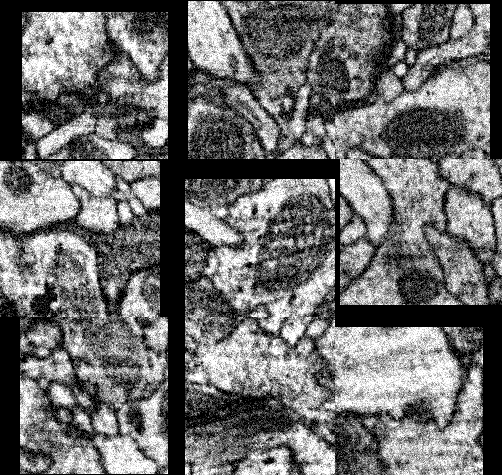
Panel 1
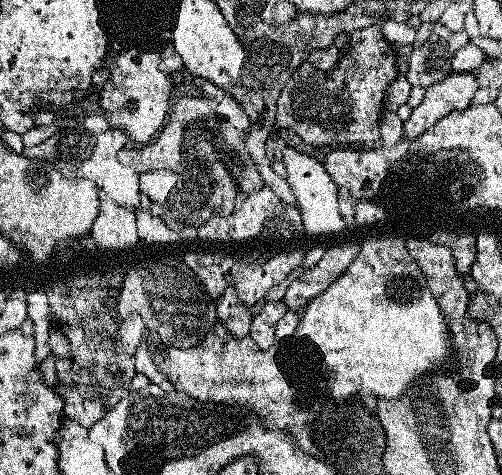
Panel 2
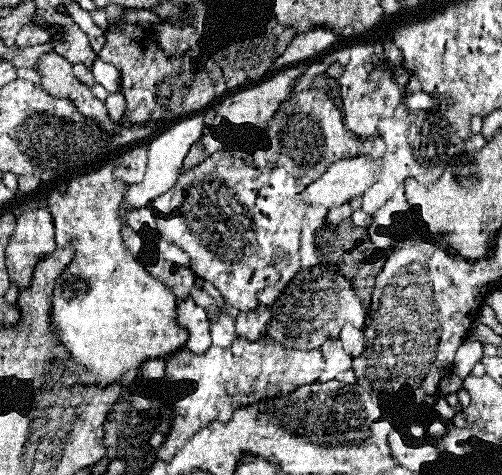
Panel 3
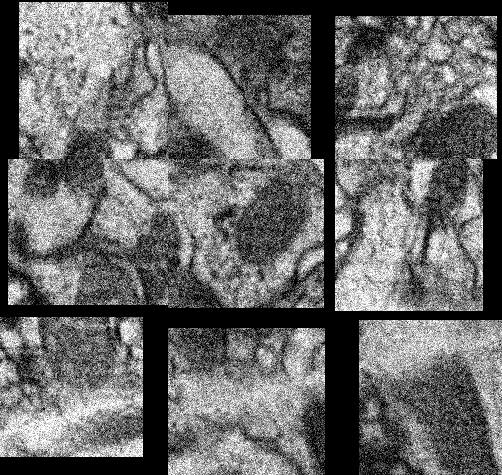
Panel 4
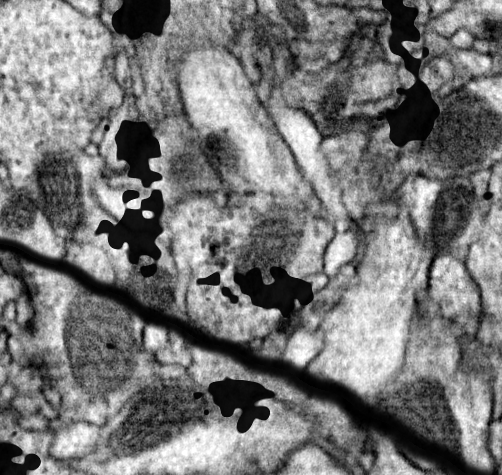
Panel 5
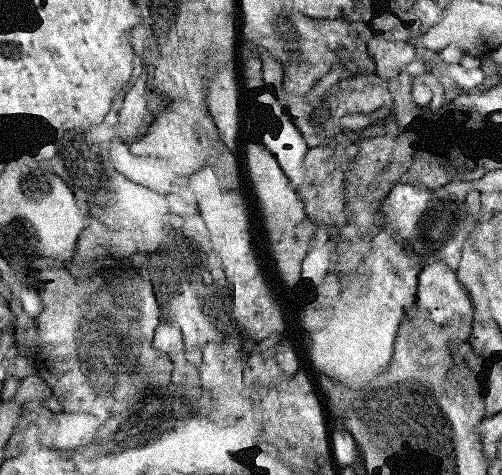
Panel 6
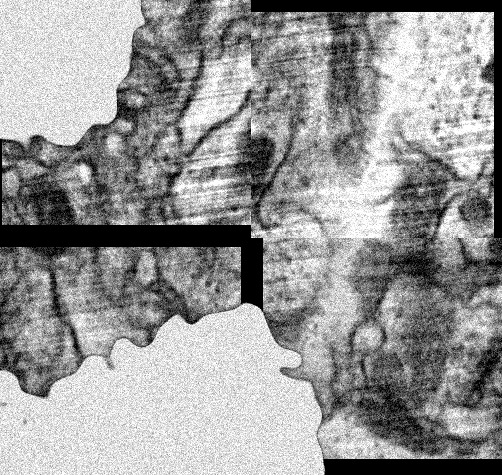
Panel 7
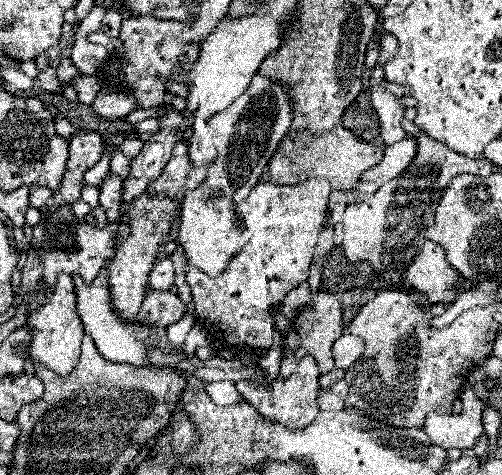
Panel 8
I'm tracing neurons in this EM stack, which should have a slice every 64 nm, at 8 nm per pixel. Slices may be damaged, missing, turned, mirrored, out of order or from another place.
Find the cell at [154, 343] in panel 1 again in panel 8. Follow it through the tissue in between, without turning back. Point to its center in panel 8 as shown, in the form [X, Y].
[348, 349]

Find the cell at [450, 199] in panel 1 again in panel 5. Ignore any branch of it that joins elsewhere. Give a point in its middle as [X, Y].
[450, 285]

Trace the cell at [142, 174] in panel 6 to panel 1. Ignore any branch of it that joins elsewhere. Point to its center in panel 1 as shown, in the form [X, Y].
[154, 194]

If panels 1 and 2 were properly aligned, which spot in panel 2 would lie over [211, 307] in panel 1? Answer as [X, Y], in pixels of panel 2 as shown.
[182, 278]

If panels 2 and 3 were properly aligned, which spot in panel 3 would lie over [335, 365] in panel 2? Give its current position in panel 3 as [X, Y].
[149, 359]

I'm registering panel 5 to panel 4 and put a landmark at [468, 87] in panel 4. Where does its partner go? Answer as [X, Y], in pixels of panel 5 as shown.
[463, 80]

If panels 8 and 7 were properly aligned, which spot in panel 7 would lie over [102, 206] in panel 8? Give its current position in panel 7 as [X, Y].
[96, 183]

